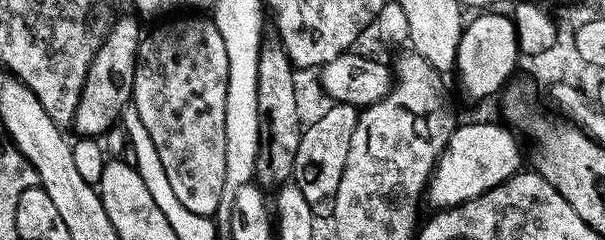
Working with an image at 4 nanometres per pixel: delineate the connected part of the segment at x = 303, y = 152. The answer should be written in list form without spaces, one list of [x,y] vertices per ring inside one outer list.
[[[336,102],[329,106],[316,122],[306,123],[291,174],[294,186],[305,196],[314,217],[319,220],[330,219],[334,215],[337,184],[341,184],[341,172],[345,172],[345,156],[349,156],[349,140],[353,140],[359,119],[359,110],[349,103]]]

